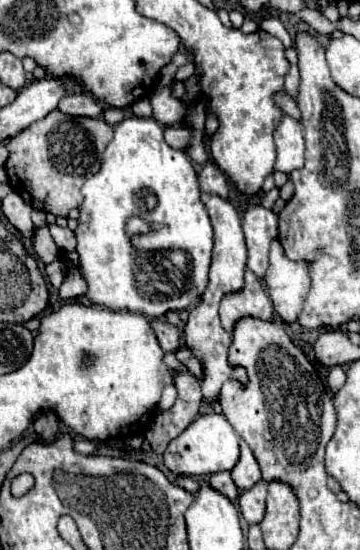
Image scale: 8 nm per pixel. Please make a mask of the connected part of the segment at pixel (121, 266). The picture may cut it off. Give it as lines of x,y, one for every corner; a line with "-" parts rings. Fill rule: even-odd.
126,118
114,126
114,138
104,152
104,162
98,174
88,178
82,186
84,202
80,204
80,218
76,228
76,252
80,254
80,276
86,280
86,298
94,304
102,304
112,310
130,310
150,318
160,318
168,310
182,310
194,304
206,284
210,268
210,252
214,239
208,210
202,204
196,170
190,158
182,150
174,150
164,142
164,130
154,118
-
150,188
156,194
158,204
146,212
144,218
152,224
152,230
144,236
130,238
126,234
126,222
132,216
140,216
136,192
-
104,246
116,246
116,264
108,266
-
132,248
138,252
184,250
190,254
190,284
184,292
174,292
168,284
140,286
136,280
136,262
132,260

